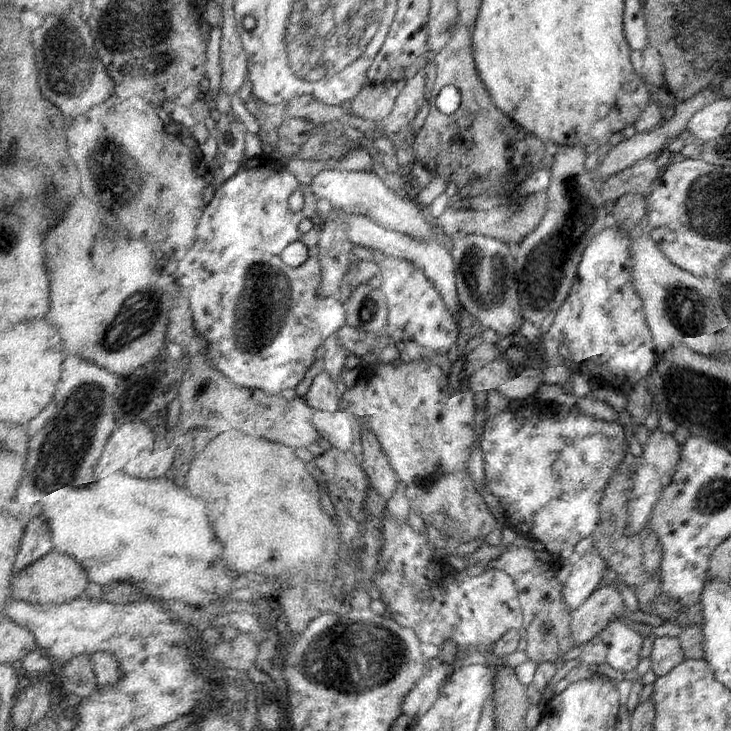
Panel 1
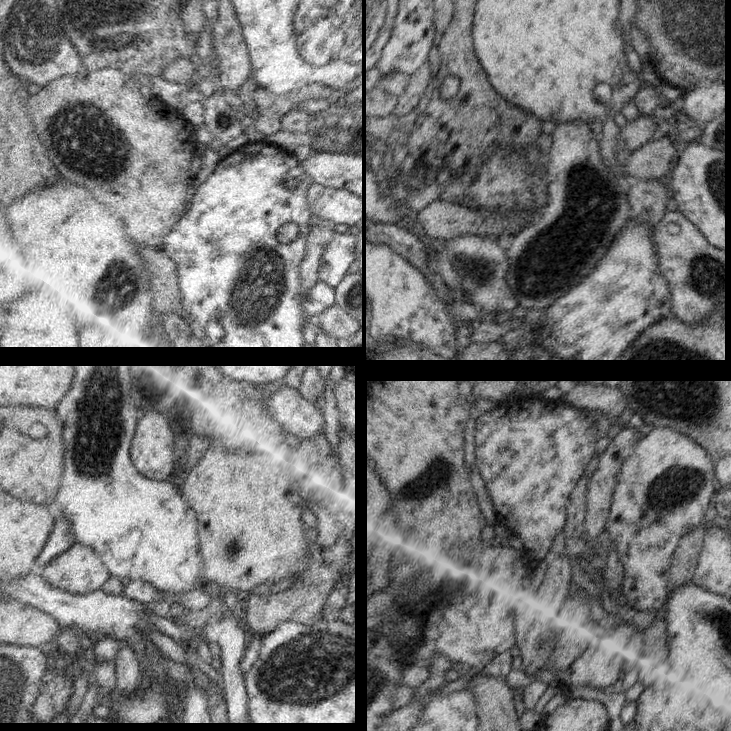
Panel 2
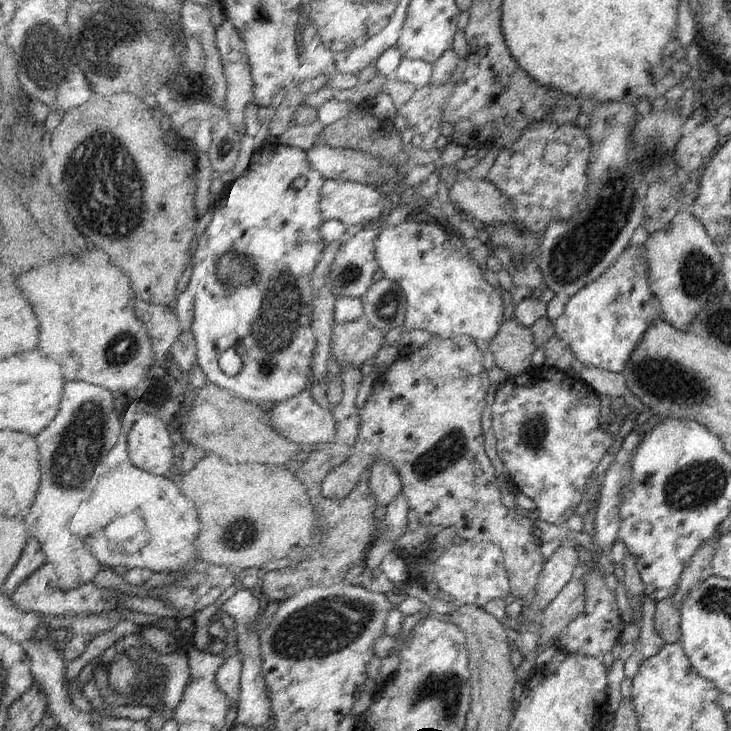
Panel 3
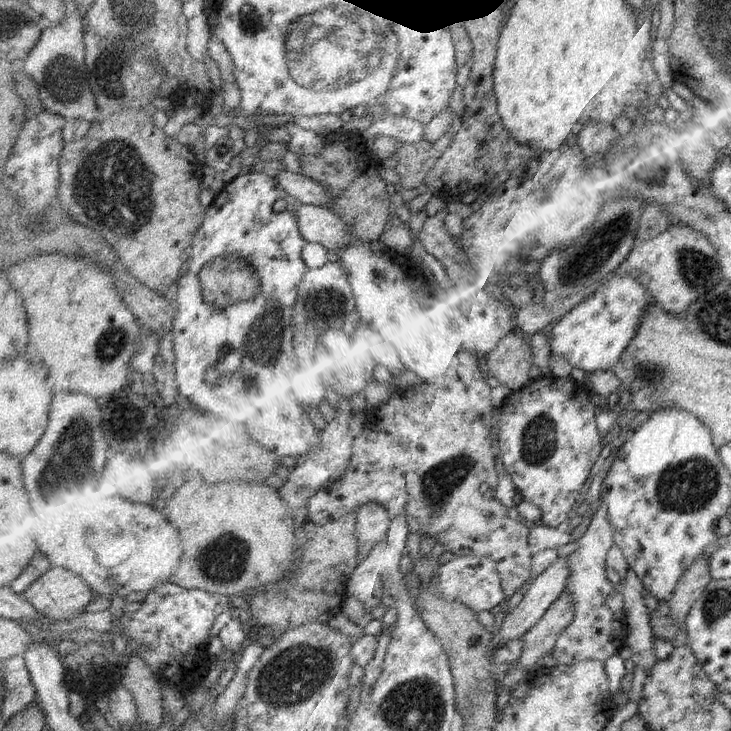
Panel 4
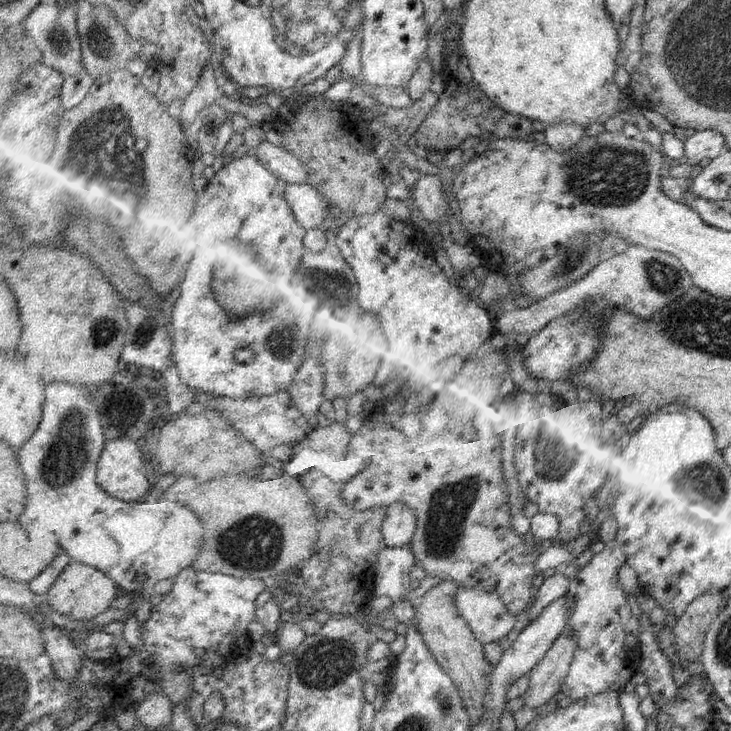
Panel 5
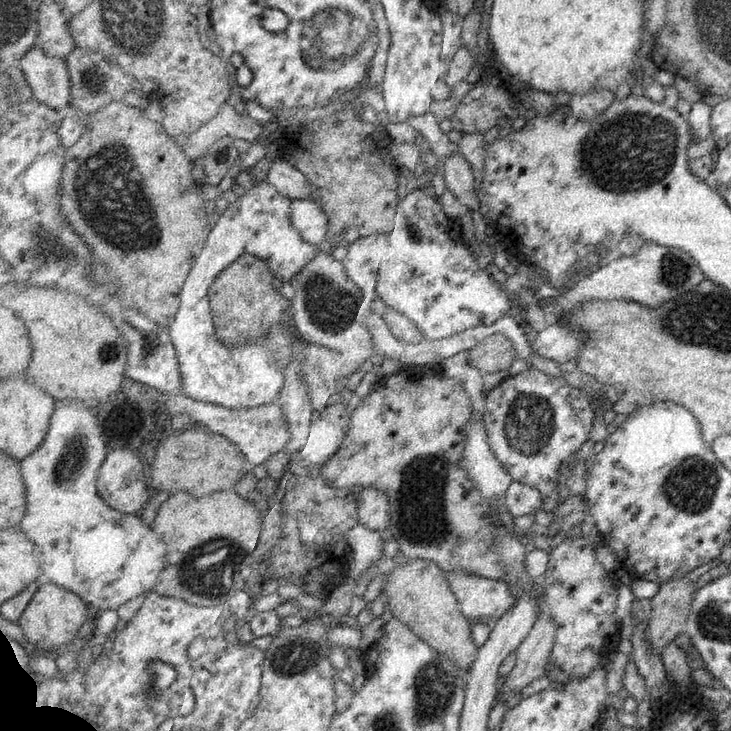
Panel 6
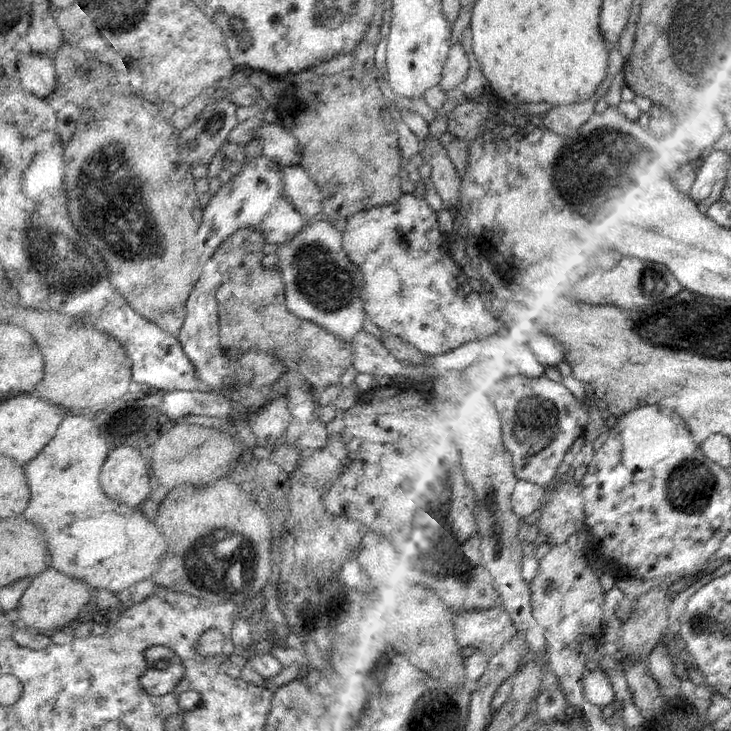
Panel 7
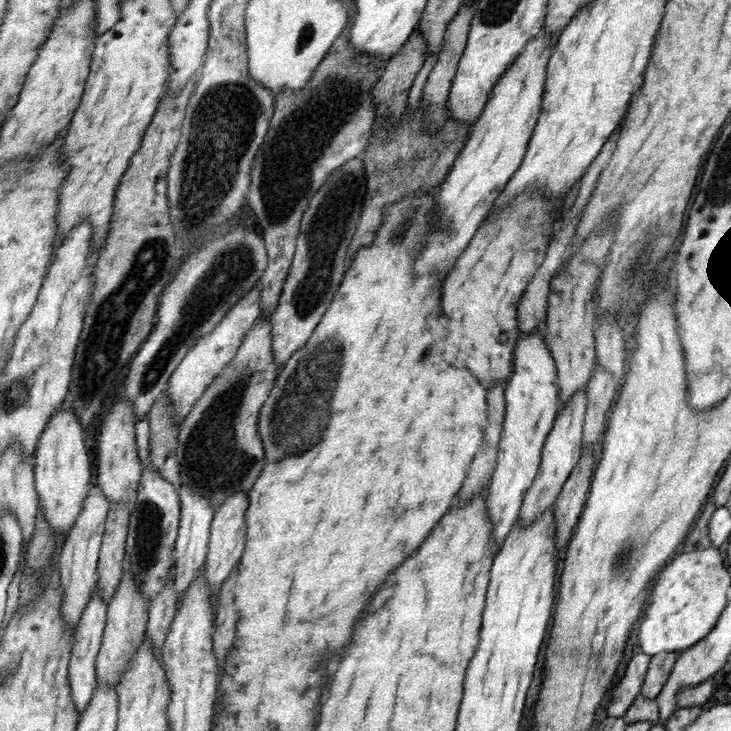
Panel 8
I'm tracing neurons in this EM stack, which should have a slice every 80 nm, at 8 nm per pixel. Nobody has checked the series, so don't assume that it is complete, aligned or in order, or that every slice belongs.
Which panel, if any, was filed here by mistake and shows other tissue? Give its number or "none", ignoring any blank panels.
8

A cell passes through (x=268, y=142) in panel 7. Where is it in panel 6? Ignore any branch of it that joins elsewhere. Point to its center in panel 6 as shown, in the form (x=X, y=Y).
(x=292, y=182)

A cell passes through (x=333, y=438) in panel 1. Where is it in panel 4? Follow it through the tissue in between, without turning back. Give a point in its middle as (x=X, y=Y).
(x=285, y=428)

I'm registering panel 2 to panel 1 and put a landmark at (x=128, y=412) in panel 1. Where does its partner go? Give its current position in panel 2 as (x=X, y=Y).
(x=150, y=399)

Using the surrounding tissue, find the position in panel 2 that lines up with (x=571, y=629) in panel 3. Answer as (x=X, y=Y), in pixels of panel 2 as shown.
(x=572, y=672)

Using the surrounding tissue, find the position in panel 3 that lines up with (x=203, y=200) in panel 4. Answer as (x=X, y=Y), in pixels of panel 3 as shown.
(x=201, y=211)

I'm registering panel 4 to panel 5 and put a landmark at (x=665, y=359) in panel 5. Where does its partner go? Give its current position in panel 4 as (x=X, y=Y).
(x=684, y=352)

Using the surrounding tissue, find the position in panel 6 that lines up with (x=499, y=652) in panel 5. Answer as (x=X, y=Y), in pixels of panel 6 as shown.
(x=489, y=627)

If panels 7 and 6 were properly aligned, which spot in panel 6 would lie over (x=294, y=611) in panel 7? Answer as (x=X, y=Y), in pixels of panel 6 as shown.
(x=290, y=571)

